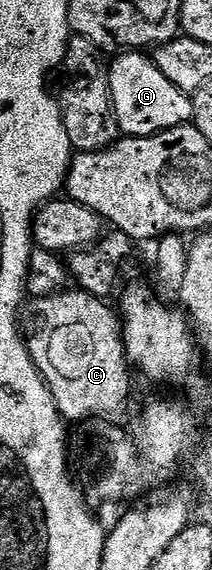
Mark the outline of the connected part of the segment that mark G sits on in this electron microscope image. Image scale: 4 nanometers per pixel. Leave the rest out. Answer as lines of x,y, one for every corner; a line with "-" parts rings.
122,52
118,58
109,63
110,68
110,91
112,92
112,104
114,113
112,117
118,122
118,129
123,135
131,138
147,138
153,134
164,132
168,128
185,126
194,117
194,100
191,95
184,93
156,68
153,57
146,52

